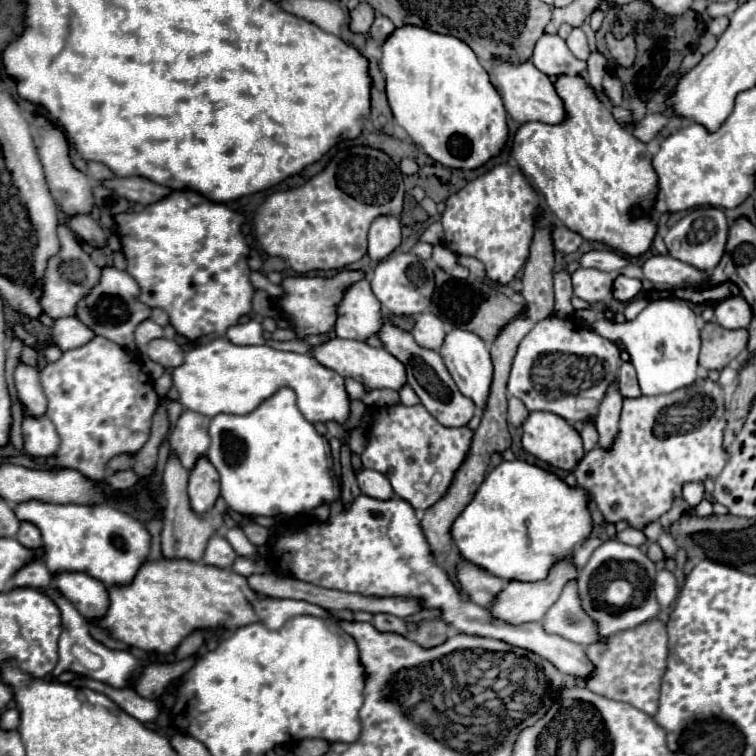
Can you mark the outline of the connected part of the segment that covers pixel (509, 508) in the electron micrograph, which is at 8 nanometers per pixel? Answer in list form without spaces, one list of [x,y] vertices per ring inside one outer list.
[[[502,461],[490,469],[478,487],[474,499],[454,519],[450,527],[452,545],[466,563],[472,563],[502,581],[542,581],[556,559],[568,557],[576,545],[584,543],[592,529],[588,513],[588,491],[582,487],[568,487],[554,473],[548,473],[526,461]]]

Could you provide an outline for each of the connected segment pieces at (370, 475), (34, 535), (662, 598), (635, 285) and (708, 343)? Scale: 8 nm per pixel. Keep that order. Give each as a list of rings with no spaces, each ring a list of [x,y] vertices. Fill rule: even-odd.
[[[360,469],[356,473],[356,479],[358,479],[360,491],[364,495],[370,495],[370,497],[376,497],[376,499],[390,499],[394,495],[388,479],[382,473],[378,473],[378,471]]]
[[[20,523],[20,543],[32,551],[42,547],[42,539],[40,539],[40,531],[30,525],[30,523]]]
[[[668,569],[658,571],[658,577],[656,577],[656,597],[658,597],[658,603],[662,605],[662,609],[668,609],[676,601],[676,595],[678,595],[676,575],[672,571],[668,571]]]
[[[618,275],[616,281],[614,281],[614,297],[622,303],[632,301],[640,291],[642,291],[642,281],[640,279],[630,279],[630,277]]]
[[[706,323],[702,329],[702,351],[700,365],[704,369],[724,369],[732,359],[736,359],[748,343],[746,329],[722,329],[716,323]]]

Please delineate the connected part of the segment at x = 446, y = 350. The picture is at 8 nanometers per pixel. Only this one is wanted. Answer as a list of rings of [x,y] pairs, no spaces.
[[[454,327],[452,331],[446,333],[446,339],[444,339],[442,347],[438,349],[438,353],[442,355],[452,379],[458,385],[458,389],[466,397],[470,397],[478,407],[484,407],[490,383],[492,383],[492,361],[490,361],[490,353],[488,353],[486,343],[478,335],[474,335],[466,329]]]

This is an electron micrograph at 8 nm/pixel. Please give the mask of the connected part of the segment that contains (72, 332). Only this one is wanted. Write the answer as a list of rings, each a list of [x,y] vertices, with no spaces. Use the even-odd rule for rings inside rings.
[[[76,317],[54,319],[52,329],[54,329],[54,339],[56,339],[56,345],[60,347],[60,351],[80,347],[94,337],[94,333],[86,325],[82,325]]]

